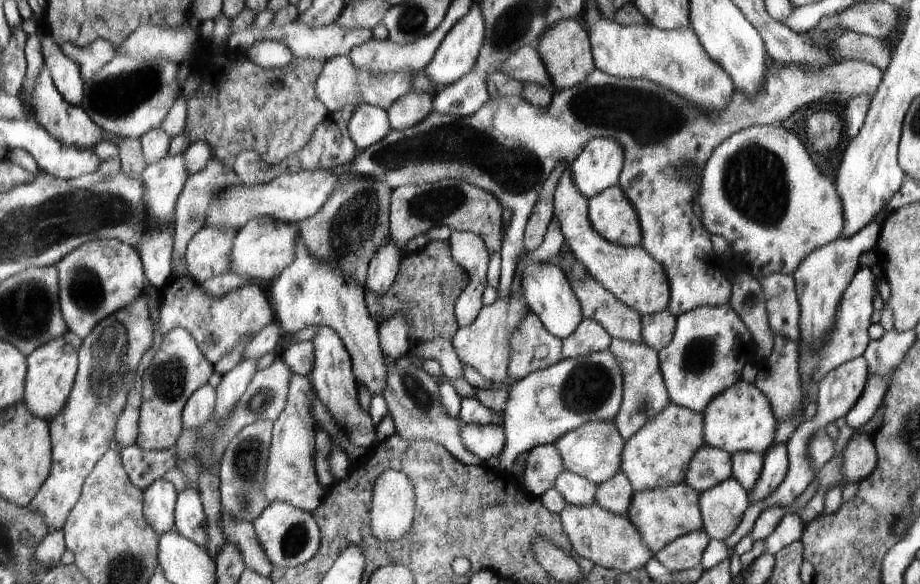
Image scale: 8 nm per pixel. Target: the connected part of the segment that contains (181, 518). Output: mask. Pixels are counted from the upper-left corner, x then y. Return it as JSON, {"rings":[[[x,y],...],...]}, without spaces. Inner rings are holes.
{"rings":[[[189,487],[179,492],[174,510],[174,526],[178,533],[198,546],[204,547],[208,542],[208,524],[199,492]]]}

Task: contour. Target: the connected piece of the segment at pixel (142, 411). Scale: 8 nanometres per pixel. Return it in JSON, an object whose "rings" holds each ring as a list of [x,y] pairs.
{"rings":[[[182,327],[173,328],[160,343],[148,370],[142,374],[141,405],[139,408],[138,438],[136,446],[147,451],[163,451],[172,448],[179,439],[182,428],[182,412],[188,399],[201,386],[208,385],[214,366],[194,342],[192,334]]]}

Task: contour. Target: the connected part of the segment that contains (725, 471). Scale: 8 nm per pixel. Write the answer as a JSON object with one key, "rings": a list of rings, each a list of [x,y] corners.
{"rings":[[[702,445],[688,464],[684,483],[696,492],[702,493],[705,490],[732,478],[731,454],[714,448],[710,445]]]}

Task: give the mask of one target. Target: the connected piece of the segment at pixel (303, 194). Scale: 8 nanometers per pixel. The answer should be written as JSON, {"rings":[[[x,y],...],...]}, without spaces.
{"rings":[[[769,59],[766,64],[766,86],[756,98],[748,98],[742,92],[734,90],[730,104],[716,114],[704,114],[702,110],[690,106],[684,98],[674,94],[672,90],[664,90],[664,86],[656,86],[652,80],[644,78],[618,78],[594,68],[584,82],[568,89],[556,89],[551,94],[551,105],[546,108],[536,106],[521,96],[506,96],[490,99],[478,112],[468,117],[456,117],[452,114],[430,113],[420,124],[406,128],[406,130],[391,130],[380,142],[362,150],[348,162],[347,172],[333,173],[331,170],[312,170],[296,174],[281,174],[268,182],[242,181],[242,186],[234,186],[226,190],[221,196],[211,200],[218,204],[208,208],[206,224],[212,226],[226,226],[232,232],[240,232],[252,218],[264,216],[276,218],[280,222],[296,225],[300,221],[310,218],[320,210],[324,203],[340,184],[348,182],[348,178],[376,178],[378,182],[386,182],[392,190],[401,186],[421,185],[438,182],[439,180],[466,180],[468,184],[486,190],[498,200],[503,210],[510,210],[513,218],[506,230],[506,238],[501,244],[501,274],[497,288],[498,300],[508,298],[510,286],[516,276],[516,262],[522,252],[524,230],[538,196],[552,170],[564,161],[570,164],[584,150],[585,143],[597,136],[612,138],[624,150],[624,164],[620,170],[618,186],[622,187],[624,196],[632,203],[636,211],[636,218],[640,223],[642,240],[640,246],[662,264],[664,274],[670,286],[668,298],[668,312],[672,316],[680,316],[698,307],[728,305],[730,300],[730,282],[724,276],[723,265],[728,262],[717,255],[710,241],[711,234],[704,228],[702,221],[693,210],[696,192],[692,186],[692,178],[684,175],[684,168],[703,168],[708,162],[716,146],[720,146],[724,139],[748,127],[756,125],[782,124],[790,118],[796,110],[805,104],[812,104],[822,100],[830,94],[844,94],[848,98],[864,94],[874,94],[880,86],[885,71],[870,66],[866,62],[846,61],[830,66],[780,66],[780,62]]]}

